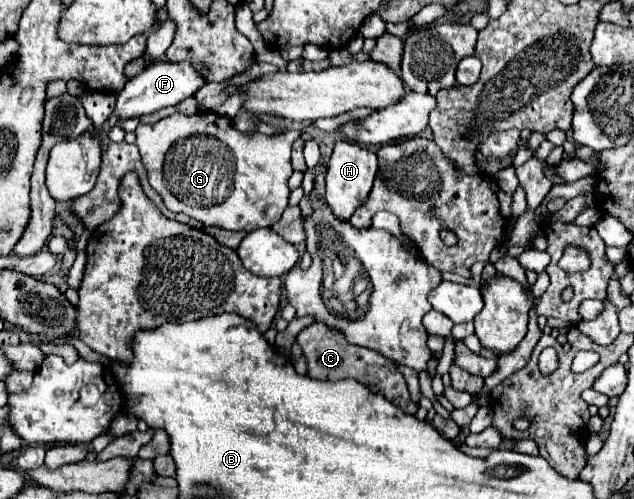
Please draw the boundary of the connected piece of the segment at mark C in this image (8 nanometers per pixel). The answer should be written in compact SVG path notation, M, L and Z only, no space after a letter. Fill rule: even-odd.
M313 322L311 326L303 328L297 334L297 344L303 350L303 356L305 356L307 366L309 366L307 374L311 374L311 378L317 378L317 380L323 380L323 382L325 380L335 382L335 380L353 378L357 382L363 382L371 392L385 396L391 404L401 408L405 414L415 414L417 412L419 406L415 402L411 402L407 382L405 382L403 374L397 370L395 362L391 362L389 358L383 358L379 352L347 344L343 334L339 334L337 330L331 330L329 326L321 324L321 322Z

